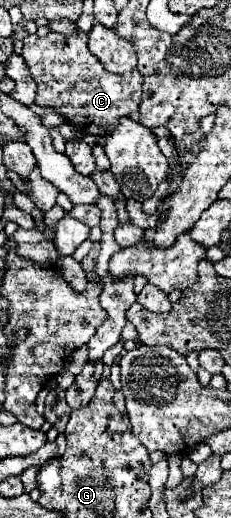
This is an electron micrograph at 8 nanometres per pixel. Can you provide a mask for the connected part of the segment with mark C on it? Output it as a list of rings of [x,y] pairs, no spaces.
[[[75,30],[69,36],[49,32],[45,38],[31,34],[23,40],[21,56],[37,82],[35,104],[55,108],[79,134],[107,136],[123,116],[137,112],[143,76],[137,70],[129,74],[111,74],[103,70],[99,60],[89,52],[87,40],[87,34],[81,30]]]

